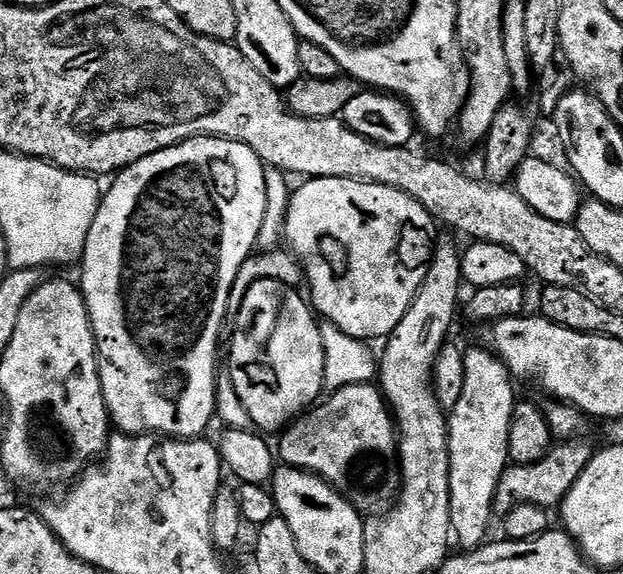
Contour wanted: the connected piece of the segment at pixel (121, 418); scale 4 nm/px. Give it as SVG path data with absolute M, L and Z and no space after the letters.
M196 135L192 139L187 139L181 143L175 143L173 147L162 149L158 153L150 153L150 157L142 157L142 161L134 161L134 165L124 168L111 180L112 183L103 192L100 208L94 217L94 225L90 225L90 233L86 237L86 245L84 246L84 254L82 256L82 264L84 268L80 271L80 279L78 278L78 286L80 292L84 295L84 300L88 306L88 312L92 318L92 332L96 335L96 349L100 361L100 384L104 390L104 400L108 406L108 414L111 422L116 423L121 432L126 435L135 435L137 437L147 436L147 431L157 431L157 436L171 437L173 439L195 439L205 434L204 430L212 423L212 418L216 415L216 354L221 354L222 343L220 347L220 334L224 331L224 318L227 317L228 311L230 315L231 290L234 289L234 283L239 276L239 270L246 260L254 255L260 242L259 231L262 229L263 218L266 216L267 197L266 197L266 177L264 176L265 163L258 157L258 153L254 153L254 149L250 149L246 145L242 145L233 139L217 139L214 135Z

